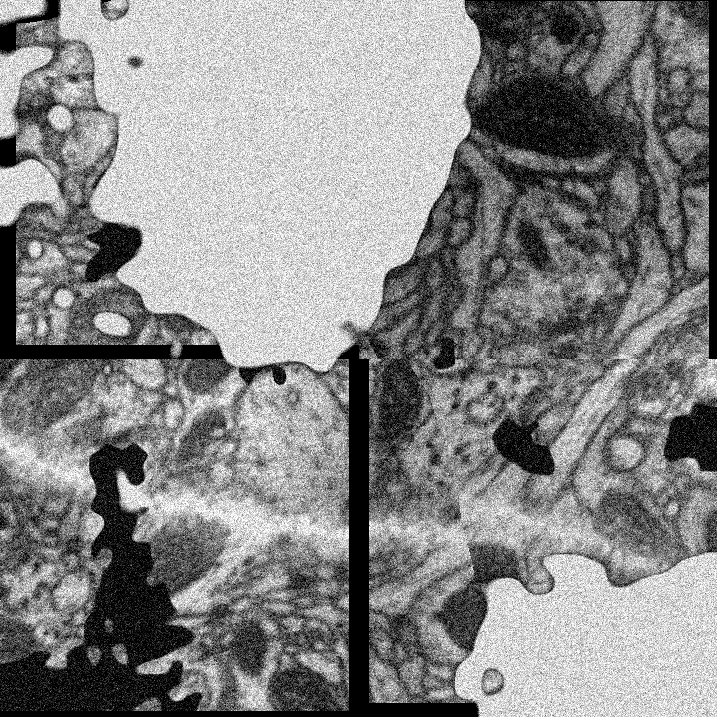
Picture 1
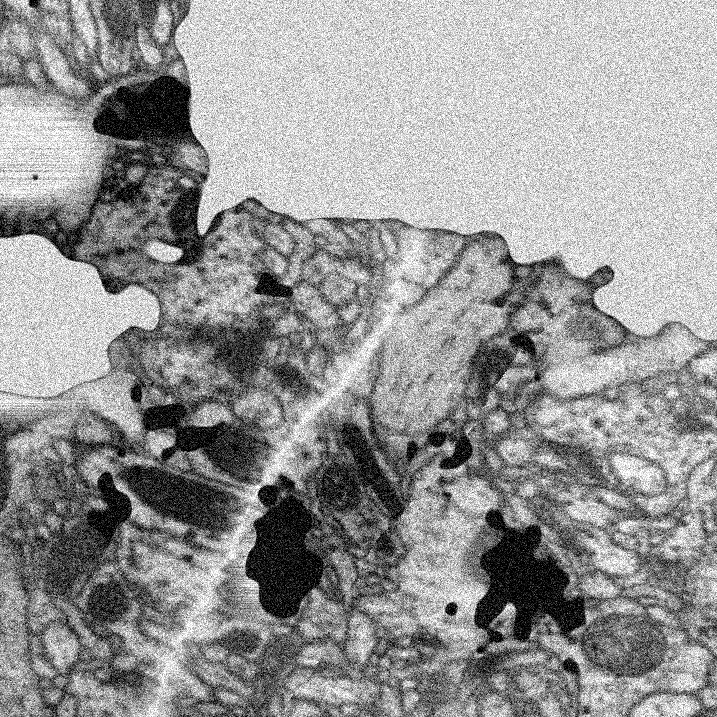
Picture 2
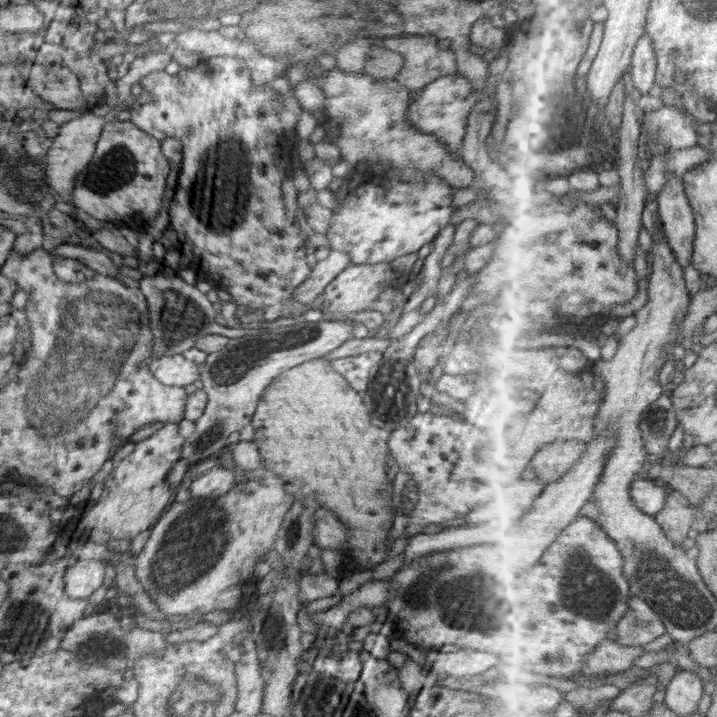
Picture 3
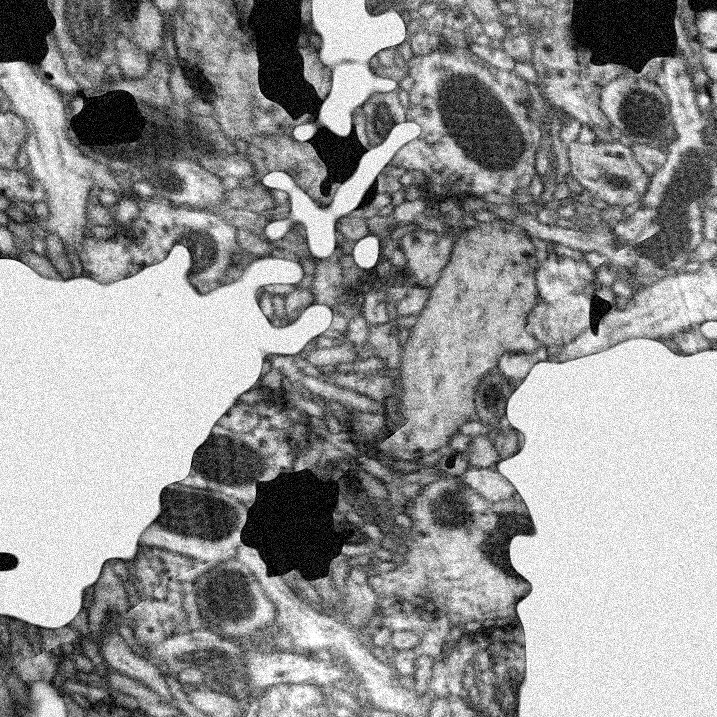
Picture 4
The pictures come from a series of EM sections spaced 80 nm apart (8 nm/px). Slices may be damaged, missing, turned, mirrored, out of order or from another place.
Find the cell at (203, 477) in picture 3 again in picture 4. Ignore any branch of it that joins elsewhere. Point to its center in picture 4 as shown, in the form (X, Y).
(494, 484)

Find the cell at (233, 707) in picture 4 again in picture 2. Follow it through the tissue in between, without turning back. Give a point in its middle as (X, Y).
(214, 673)

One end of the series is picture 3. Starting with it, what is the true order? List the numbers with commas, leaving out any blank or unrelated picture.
3, 1, 2, 4

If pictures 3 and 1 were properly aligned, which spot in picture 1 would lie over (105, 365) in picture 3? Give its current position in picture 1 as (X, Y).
(86, 365)

